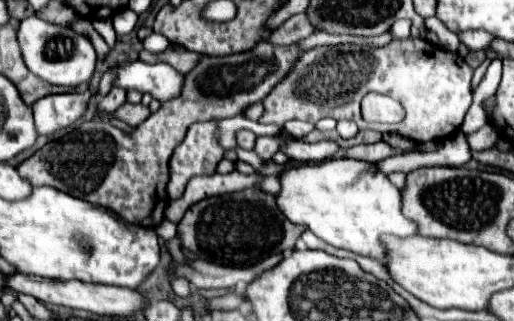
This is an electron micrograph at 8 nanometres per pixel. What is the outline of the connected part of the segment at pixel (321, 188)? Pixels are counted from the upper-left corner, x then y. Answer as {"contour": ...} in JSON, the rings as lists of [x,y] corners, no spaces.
{"contour":[[[330,158],[320,164],[302,164],[280,176],[282,190],[278,204],[284,216],[296,224],[304,224],[318,238],[360,256],[386,260],[388,252],[382,242],[384,234],[408,238],[418,234],[418,226],[402,214],[400,190],[380,174],[374,164],[354,158]]]}

